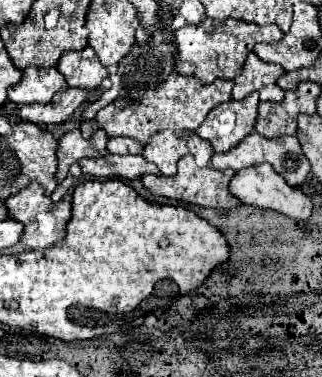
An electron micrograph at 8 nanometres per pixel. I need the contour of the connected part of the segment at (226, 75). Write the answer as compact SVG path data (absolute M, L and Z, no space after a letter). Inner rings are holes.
M205 20L203 24L191 26L185 24L183 28L179 28L175 32L177 38L177 48L179 48L179 60L177 60L177 72L185 74L185 76L195 76L199 78L201 84L209 84L217 78L223 80L233 80L243 64L247 54L253 50L255 44L273 44L277 40L283 38L283 32L277 30L277 24L267 24L267 26L257 26L257 24L249 24L243 20L215 20L215 24L211 24L211 20Z

